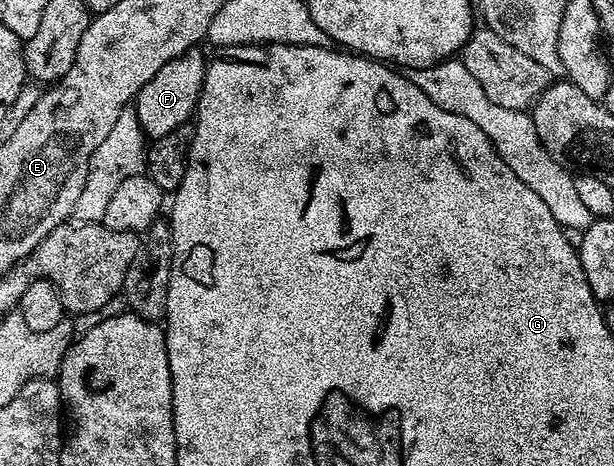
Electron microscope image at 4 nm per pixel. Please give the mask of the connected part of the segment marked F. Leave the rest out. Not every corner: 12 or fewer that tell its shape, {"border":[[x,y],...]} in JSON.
{"border":[[199,48],[170,59],[134,108],[145,138],[189,124],[204,82]]}

